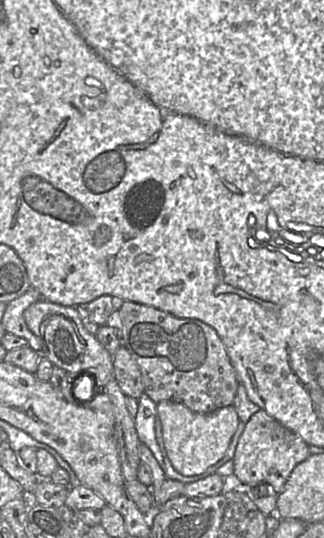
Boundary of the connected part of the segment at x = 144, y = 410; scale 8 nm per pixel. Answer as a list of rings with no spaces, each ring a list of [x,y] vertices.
[[[146,393],[138,399],[138,410],[134,420],[138,439],[145,444],[160,467],[164,469],[164,460],[155,434],[156,403],[151,400]]]

